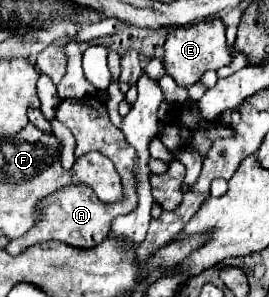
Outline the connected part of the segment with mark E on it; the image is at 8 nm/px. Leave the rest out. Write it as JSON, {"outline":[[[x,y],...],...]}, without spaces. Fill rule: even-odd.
{"outline":[[[220,18],[202,20],[202,22],[180,26],[180,28],[170,28],[166,42],[164,42],[164,58],[162,58],[166,74],[172,76],[178,86],[190,88],[192,84],[196,84],[202,78],[206,70],[218,70],[222,66],[228,66],[232,60],[232,54],[226,44],[224,32],[226,28]]]}

